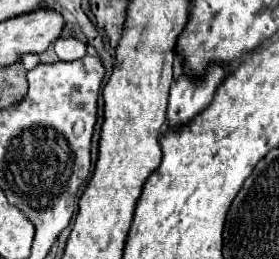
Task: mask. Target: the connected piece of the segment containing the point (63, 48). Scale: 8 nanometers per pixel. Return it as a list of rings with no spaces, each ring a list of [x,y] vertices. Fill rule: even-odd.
[[[57,39],[55,41],[55,53],[61,61],[77,61],[85,57],[85,43],[77,39]]]

